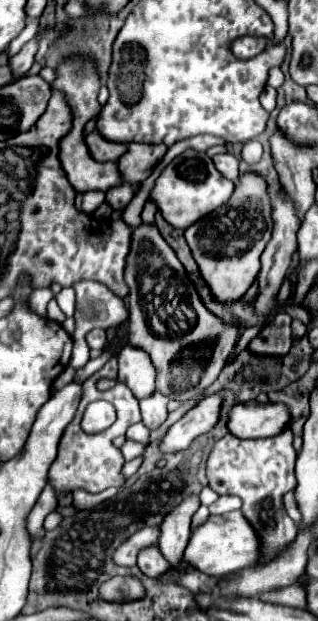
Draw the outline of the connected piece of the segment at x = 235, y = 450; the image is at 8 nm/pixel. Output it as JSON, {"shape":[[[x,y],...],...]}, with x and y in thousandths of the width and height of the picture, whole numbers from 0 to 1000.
{"shape":[[[899,691],[887,700],[843,707],[755,707],[742,700],[698,704],[654,739],[654,781],[692,797],[748,797],[767,813],[761,826],[792,839],[792,849],[818,858],[830,871],[830,890],[849,903],[906,871],[925,871],[937,845],[899,829],[887,800],[931,784],[925,746],[931,726],[918,720],[918,694]]]}

